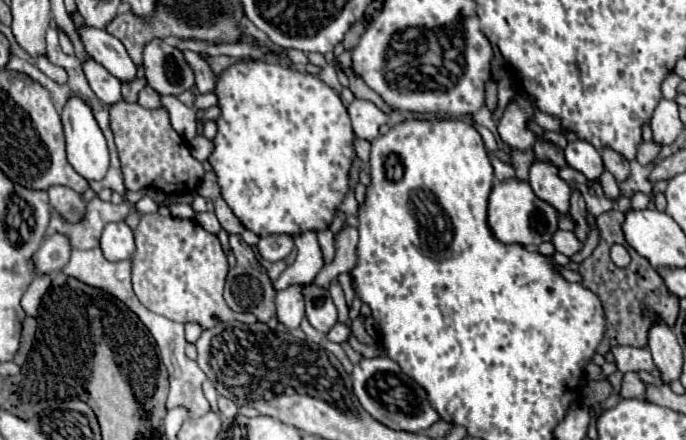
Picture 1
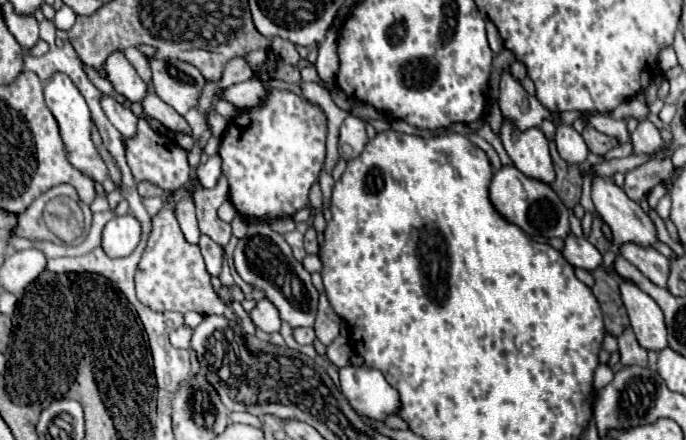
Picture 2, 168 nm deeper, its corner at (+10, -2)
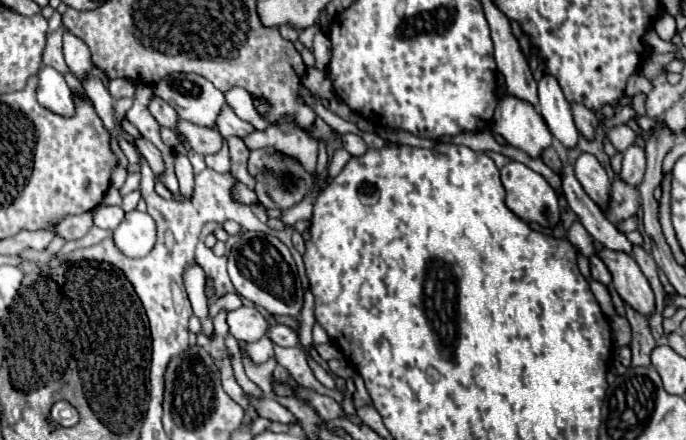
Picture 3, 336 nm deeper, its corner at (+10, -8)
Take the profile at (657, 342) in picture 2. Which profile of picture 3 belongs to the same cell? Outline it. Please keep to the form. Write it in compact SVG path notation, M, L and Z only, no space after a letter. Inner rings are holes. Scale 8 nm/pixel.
M602 248L596 252L600 260L606 264L614 278L614 288L620 294L620 298L630 304L634 310L642 314L652 314L654 312L654 294L652 288L642 274L640 266L630 254L624 252L614 252L608 248Z

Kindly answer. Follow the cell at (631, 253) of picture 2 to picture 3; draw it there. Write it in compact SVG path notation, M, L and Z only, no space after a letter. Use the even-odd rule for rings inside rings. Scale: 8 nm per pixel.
M566 162L562 164L560 178L562 178L562 190L568 200L568 206L578 214L582 226L590 232L590 236L610 250L630 254L632 244L626 240L626 236L622 232L618 232L618 228L614 224L610 224L604 218L604 212L588 198L588 194L584 192L580 182L576 180L570 164L566 164Z

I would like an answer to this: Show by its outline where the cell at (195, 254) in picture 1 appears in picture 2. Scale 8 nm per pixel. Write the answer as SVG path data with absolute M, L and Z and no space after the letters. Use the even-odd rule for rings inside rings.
M160 210L158 214L152 216L152 230L148 236L146 250L136 268L134 282L136 282L138 300L144 306L152 308L154 312L174 310L174 312L186 314L192 310L202 316L218 314L218 316L228 316L230 320L236 320L234 310L224 306L214 292L212 276L208 276L200 246L190 244L184 238L172 210Z

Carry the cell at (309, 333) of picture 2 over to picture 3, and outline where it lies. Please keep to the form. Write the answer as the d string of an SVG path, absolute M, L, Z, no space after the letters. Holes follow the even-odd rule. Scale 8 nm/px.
M272 324L272 326L268 326L266 336L274 344L278 344L278 346L298 346L298 336L294 334L292 328L288 328L284 324Z

